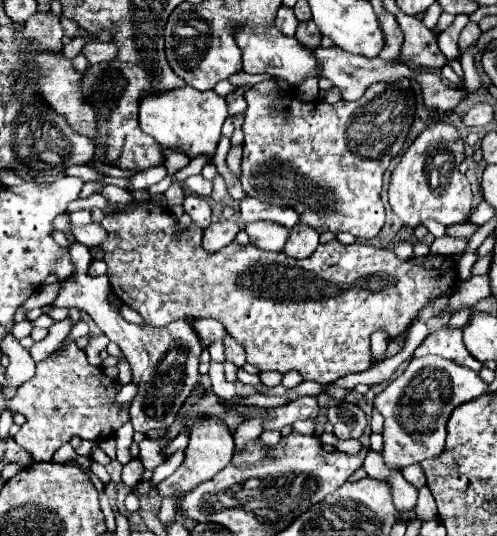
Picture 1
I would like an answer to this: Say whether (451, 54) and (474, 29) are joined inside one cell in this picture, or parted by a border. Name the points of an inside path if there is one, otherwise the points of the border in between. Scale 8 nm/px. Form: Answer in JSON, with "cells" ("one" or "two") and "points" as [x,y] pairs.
{"cells":"two","points":[[462,53],[459,47],[459,35],[462,31],[462,28],[464,28],[464,26],[466,26],[466,24],[469,21]]}

